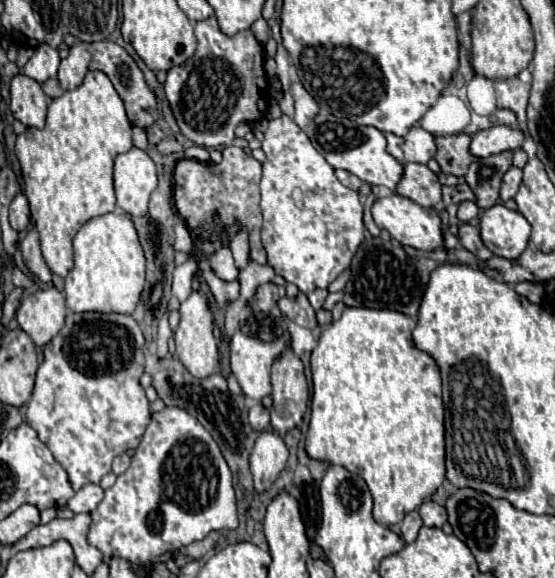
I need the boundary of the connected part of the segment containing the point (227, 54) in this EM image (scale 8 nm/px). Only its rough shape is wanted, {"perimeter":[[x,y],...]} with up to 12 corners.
{"perimeter":[[195,23],[193,57],[165,95],[187,139],[233,143],[267,113],[249,29]]}

